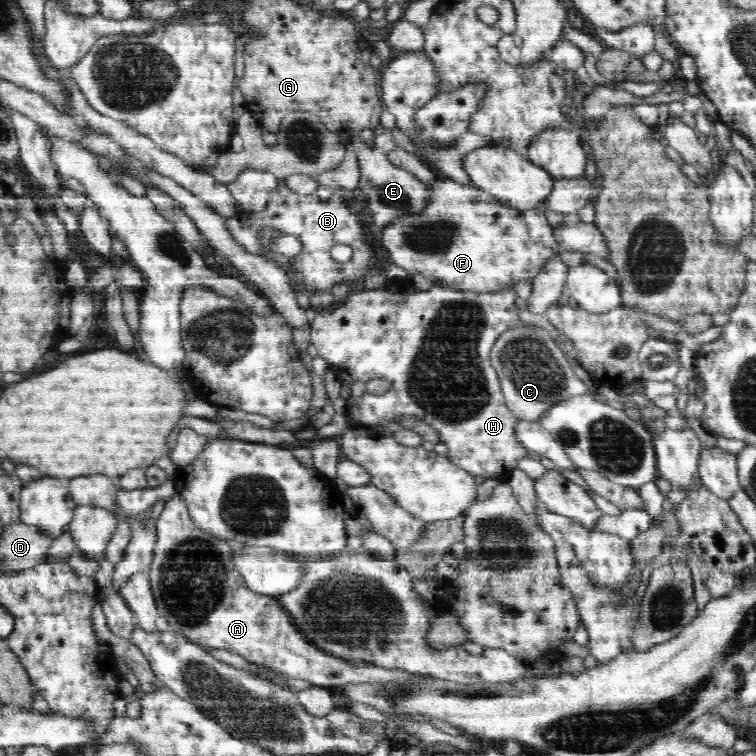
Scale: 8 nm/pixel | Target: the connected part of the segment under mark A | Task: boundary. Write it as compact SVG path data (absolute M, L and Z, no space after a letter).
M180 494L166 501L155 529L149 581L159 614L176 634L182 634L203 648L225 648L248 662L329 689L342 684L397 682L402 686L414 686L418 682L418 675L400 669L370 664L356 668L308 644L302 632L296 632L292 617L281 607L278 596L256 594L244 584L244 579L234 569L234 549L223 538L194 524Z

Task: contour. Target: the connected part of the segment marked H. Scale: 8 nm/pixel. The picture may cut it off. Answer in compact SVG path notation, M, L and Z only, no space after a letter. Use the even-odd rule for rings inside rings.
M433 284L429 289L416 290L411 288L405 290L404 288L383 288L383 289L361 289L357 288L351 291L346 297L346 300L327 313L317 313L314 320L310 321L310 344L311 351L315 355L320 355L329 364L329 368L334 370L337 379L344 385L350 387L350 398L346 400L347 414L352 419L361 423L366 427L377 426L379 428L386 426L388 422L394 421L398 416L411 415L416 416L422 422L426 422L426 425L430 425L430 428L434 429L440 437L439 443L445 444L448 448L448 454L446 458L450 459L454 467L466 471L472 476L480 476L485 480L491 479L506 479L509 480L513 470L518 469L518 461L523 458L527 458L529 452L526 448L516 439L516 425L518 419L512 415L510 409L506 406L504 395L501 391L499 378L496 371L492 368L489 354L496 342L496 339L506 331L510 329L523 327L524 322L520 321L518 317L518 307L516 307L516 291L512 286L510 288L504 288L500 292L468 292L466 290L450 290L445 285ZM370 380L389 380L391 382L391 389L381 395L374 395L366 391L366 382Z

